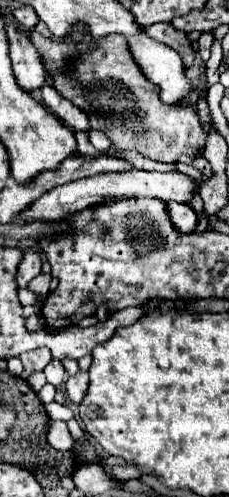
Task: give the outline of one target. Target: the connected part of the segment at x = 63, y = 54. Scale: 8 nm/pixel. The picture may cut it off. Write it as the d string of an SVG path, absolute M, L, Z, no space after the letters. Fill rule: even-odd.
M20 27L20 31L30 35L32 43L38 47L56 91L88 115L92 129L108 135L112 149L138 151L162 163L176 163L180 155L204 157L206 131L200 123L198 111L186 103L166 105L160 99L160 89L148 81L148 77L138 67L124 35L114 33L102 37L100 41L90 41L88 45L82 43L84 47L80 51L80 45L76 43L52 41L24 27ZM70 61L74 75L64 77L64 69Z

